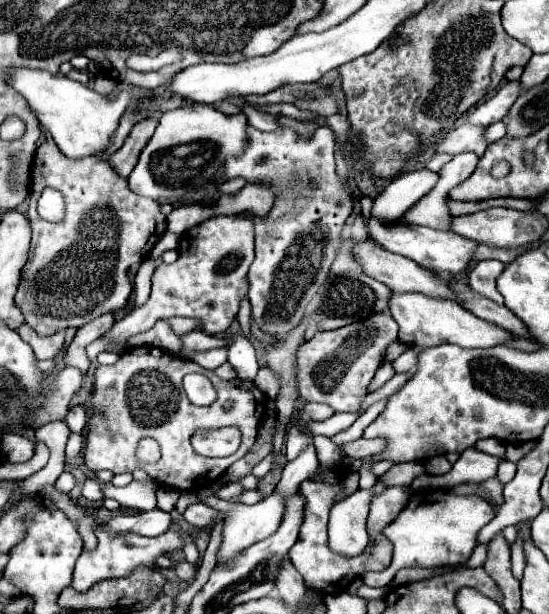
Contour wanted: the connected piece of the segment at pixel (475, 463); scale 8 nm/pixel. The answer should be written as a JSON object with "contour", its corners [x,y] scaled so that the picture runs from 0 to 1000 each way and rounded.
{"contour":[[[860,726],[838,739],[834,752],[823,759],[823,765],[816,772],[809,772],[809,775],[772,772],[750,785],[750,795],[754,798],[765,798],[765,795],[816,798],[842,785],[882,785],[882,782],[903,775],[907,752],[911,752],[911,746],[882,739],[867,726]]]}

